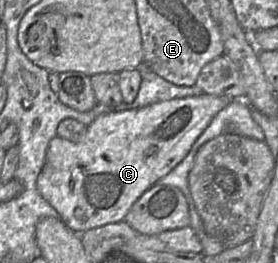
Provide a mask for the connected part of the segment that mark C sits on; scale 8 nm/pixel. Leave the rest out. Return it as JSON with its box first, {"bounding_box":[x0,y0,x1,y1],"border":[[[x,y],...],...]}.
{"bounding_box":[37,93,230,234],"border":[[[202,93],[142,108],[105,112],[87,127],[87,134],[81,142],[71,142],[58,135],[51,139],[46,150],[45,163],[37,177],[37,189],[75,234],[121,222],[131,206],[186,157],[194,142],[230,100],[228,97]]]}

